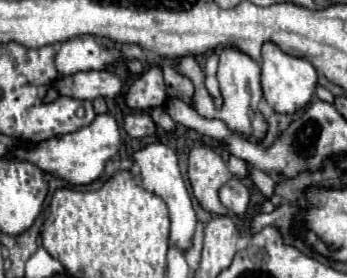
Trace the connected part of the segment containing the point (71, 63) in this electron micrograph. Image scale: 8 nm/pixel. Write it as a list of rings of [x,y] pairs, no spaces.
[[[80,35],[74,37],[70,41],[64,41],[60,51],[56,53],[54,61],[56,61],[56,69],[60,75],[72,75],[78,71],[92,71],[92,69],[104,69],[108,61],[116,61],[116,59],[124,59],[130,73],[138,75],[144,71],[144,63],[136,61],[136,59],[126,59],[122,53],[118,53],[116,49],[104,49],[96,43],[96,37],[92,35]]]

